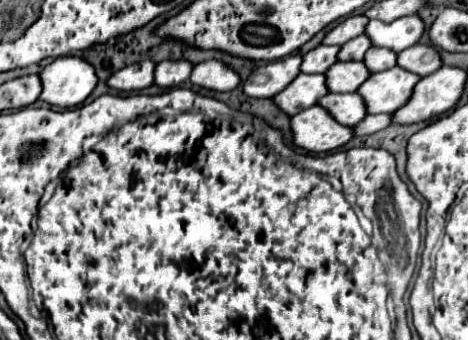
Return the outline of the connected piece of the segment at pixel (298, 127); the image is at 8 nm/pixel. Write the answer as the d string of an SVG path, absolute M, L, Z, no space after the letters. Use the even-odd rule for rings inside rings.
M310 106L290 118L292 144L306 152L322 154L340 148L352 138L352 128L338 124L324 108Z

